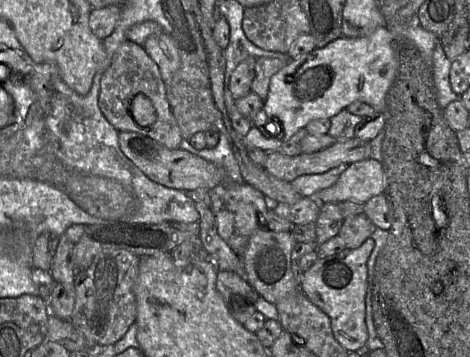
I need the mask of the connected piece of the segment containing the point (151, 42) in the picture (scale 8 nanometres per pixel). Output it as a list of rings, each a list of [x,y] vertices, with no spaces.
[[[166,32],[151,35],[144,43],[147,54],[156,62],[165,84],[179,69],[181,60],[174,39]]]

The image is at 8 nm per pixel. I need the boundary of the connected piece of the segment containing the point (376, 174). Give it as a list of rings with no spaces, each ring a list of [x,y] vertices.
[[[372,158],[349,164],[338,181],[310,196],[321,207],[325,203],[356,201],[366,204],[371,198],[386,194],[387,178],[382,163]]]

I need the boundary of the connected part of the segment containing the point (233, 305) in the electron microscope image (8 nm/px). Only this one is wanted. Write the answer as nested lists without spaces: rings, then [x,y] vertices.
[[[218,271],[216,288],[231,316],[242,325],[257,311],[258,292],[238,274]]]

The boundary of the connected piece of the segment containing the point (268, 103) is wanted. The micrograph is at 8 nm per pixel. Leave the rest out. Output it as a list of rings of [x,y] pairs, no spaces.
[[[386,27],[377,28],[372,34],[364,37],[340,37],[323,48],[290,60],[271,78],[268,97],[264,101],[263,111],[266,114],[267,130],[261,131],[257,126],[244,138],[247,148],[257,148],[265,152],[278,150],[309,122],[317,119],[331,119],[355,101],[370,105],[376,112],[385,115],[386,96],[392,86],[399,68],[399,57],[395,38]]]

